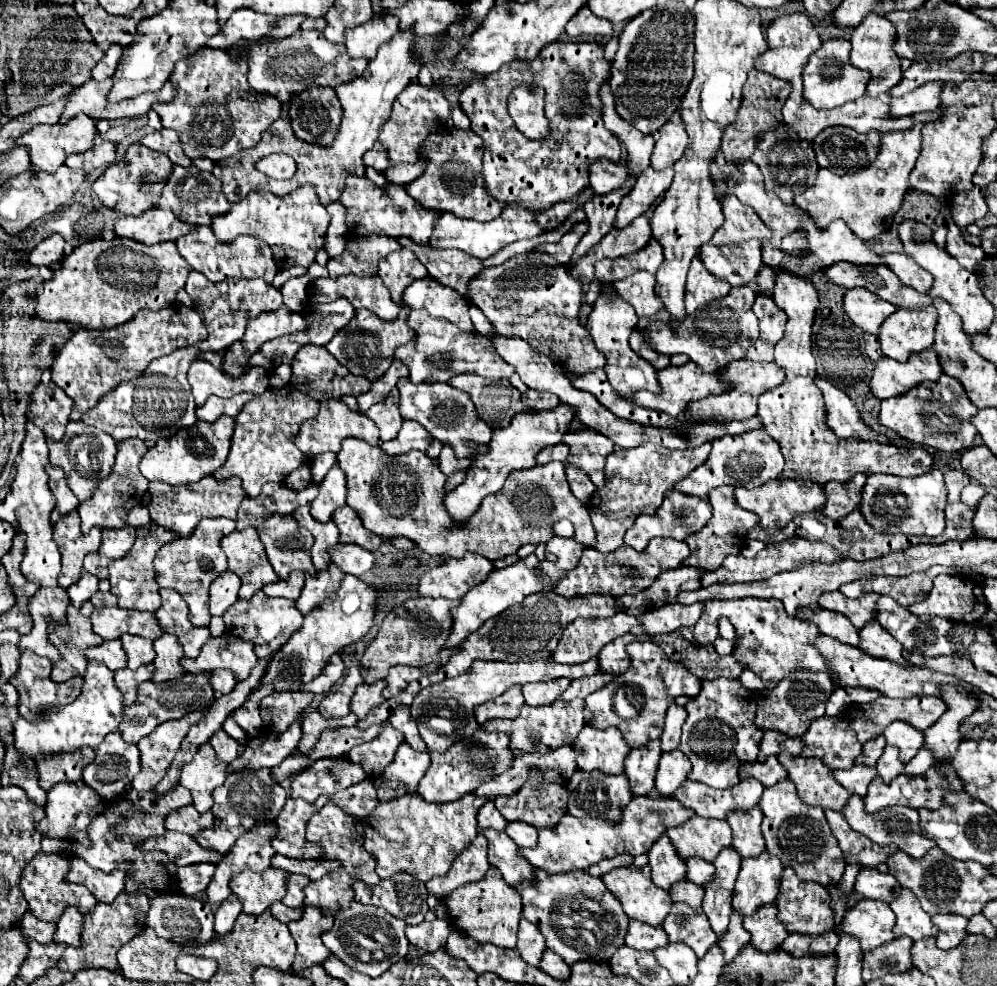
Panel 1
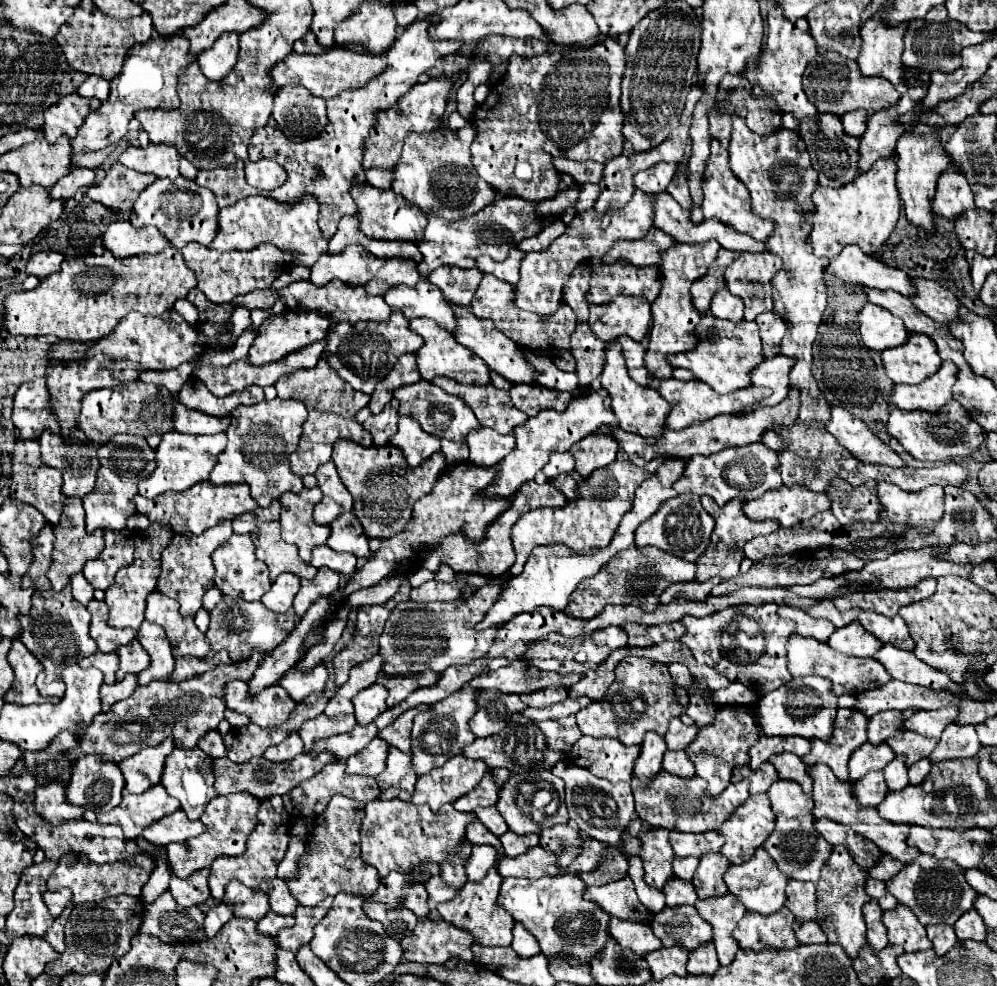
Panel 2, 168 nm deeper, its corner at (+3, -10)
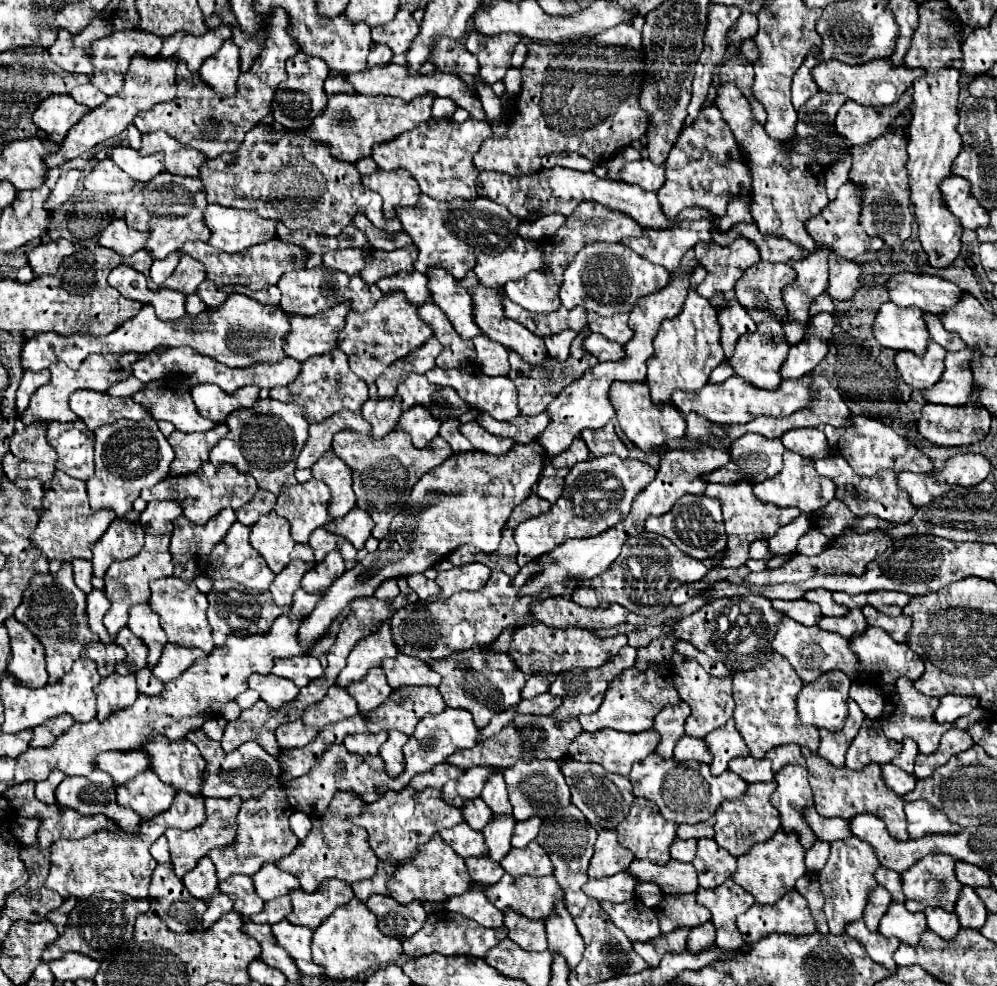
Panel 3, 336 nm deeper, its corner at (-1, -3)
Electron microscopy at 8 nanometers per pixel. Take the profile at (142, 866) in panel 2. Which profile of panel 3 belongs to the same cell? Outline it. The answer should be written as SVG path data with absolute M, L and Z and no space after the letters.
M177 792L171 808L155 816L153 820L140 820L140 828L136 834L127 832L99 832L81 840L59 840L51 846L51 868L45 886L59 892L63 898L87 898L95 892L103 892L107 888L119 890L131 898L147 898L151 874L157 866L155 858L150 854L150 847L165 834L167 828L185 828L193 830L205 822L203 796L193 800L193 796L185 796L185 792Z

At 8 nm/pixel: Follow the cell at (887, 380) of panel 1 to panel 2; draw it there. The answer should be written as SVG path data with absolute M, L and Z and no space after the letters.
M943 361L943 367L919 385L895 385L891 403L903 411L939 411L949 403L951 389L957 381L957 367L951 361Z

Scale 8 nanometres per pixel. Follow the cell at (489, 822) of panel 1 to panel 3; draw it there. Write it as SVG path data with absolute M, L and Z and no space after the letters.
M497 772L493 774L483 792L481 792L481 800L493 810L493 814L511 814L511 802L507 798L507 790L505 790L505 780L503 774Z

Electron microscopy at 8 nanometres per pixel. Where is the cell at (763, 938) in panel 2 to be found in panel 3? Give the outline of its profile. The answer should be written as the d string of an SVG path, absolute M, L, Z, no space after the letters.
M797 890L795 892L787 892L777 904L757 904L755 902L745 914L737 916L737 928L741 930L743 940L747 944L757 942L761 936L771 934L771 932L795 934L795 936L799 936L799 934L813 934L815 932L815 924L813 924L813 918L809 916L805 898Z

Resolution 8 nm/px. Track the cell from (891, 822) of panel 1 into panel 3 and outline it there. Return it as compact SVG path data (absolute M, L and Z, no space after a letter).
M803 748L803 756L807 760L807 770L809 770L809 784L813 788L813 796L815 796L815 810L821 816L837 816L837 818L845 818L851 820L857 814L873 814L877 818L881 818L889 830L889 834L897 840L909 840L907 834L907 818L905 818L905 810L903 810L903 800L901 796L897 796L895 792L889 792L889 788L885 788L881 784L881 768L879 764L873 764L873 768L863 768L861 772L851 770L851 768L835 768L833 764L829 764L825 758L809 752L807 748Z

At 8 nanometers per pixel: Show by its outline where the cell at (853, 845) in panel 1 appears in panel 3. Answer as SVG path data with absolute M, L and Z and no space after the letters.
M809 808L805 810L805 818L811 826L811 830L815 832L815 836L819 836L819 840L827 840L827 842L833 842L833 840L845 840L851 834L851 826L849 826L849 820L837 820L837 818L825 818L821 814L817 814L815 808Z

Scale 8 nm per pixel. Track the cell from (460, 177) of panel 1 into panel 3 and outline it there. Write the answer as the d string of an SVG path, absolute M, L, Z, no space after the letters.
M431 118L417 128L403 132L397 140L389 144L377 144L373 148L373 160L381 170L407 170L417 182L423 194L433 196L435 200L453 202L453 200L475 200L475 180L479 170L473 166L473 156L485 138L491 136L491 124L485 120L469 118L463 124L457 124L449 118Z

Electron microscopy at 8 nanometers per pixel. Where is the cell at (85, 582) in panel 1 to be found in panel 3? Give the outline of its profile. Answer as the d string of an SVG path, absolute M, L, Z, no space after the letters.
M73 560L73 574L75 574L75 584L87 594L93 590L91 578L93 578L93 568L89 560Z

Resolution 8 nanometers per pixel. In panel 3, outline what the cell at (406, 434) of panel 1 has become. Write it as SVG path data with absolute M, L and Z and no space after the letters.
M413 406L407 412L403 412L397 430L407 432L413 438L415 448L425 448L435 436L439 436L441 422L433 416L429 416L427 408Z

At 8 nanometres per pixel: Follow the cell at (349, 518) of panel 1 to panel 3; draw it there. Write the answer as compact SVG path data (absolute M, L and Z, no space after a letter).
M353 508L347 516L333 518L325 528L331 534L337 534L337 536L349 540L357 550L361 550L365 546L367 538L371 536L373 520L371 520L371 516L365 510Z

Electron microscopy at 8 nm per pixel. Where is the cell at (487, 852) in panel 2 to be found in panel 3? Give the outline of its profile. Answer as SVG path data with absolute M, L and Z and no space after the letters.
M495 816L493 824L485 828L485 846L487 846L487 856L495 862L501 862L503 856L511 850L511 832L515 826L513 816Z

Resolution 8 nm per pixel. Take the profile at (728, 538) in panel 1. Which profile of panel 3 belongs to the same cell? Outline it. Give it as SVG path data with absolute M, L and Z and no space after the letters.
M739 482L733 486L723 486L723 484L707 484L705 496L709 498L717 498L723 506L723 518L725 518L725 528L727 531L727 546L724 550L726 559L722 564L725 568L738 568L745 565L749 558L749 544L755 540L769 540L771 536L775 536L775 532L785 526L787 522L791 522L795 516L799 516L801 512L797 512L797 508L773 508L773 504L761 504L751 490L751 484L747 482Z

